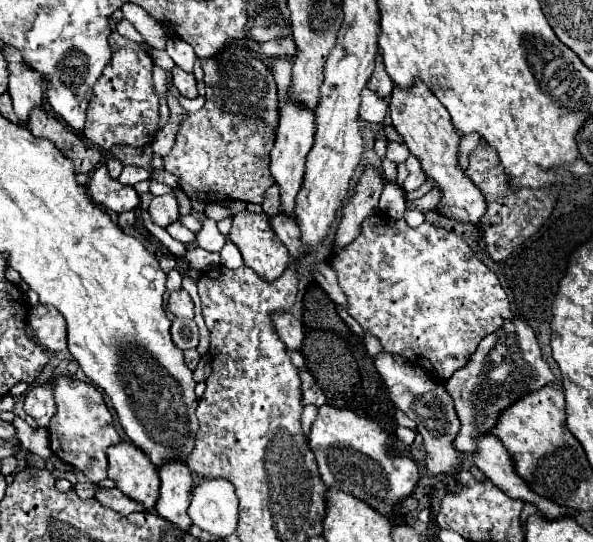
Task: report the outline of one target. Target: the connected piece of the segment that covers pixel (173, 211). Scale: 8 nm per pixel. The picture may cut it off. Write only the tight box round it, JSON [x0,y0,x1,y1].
[148,193,178,227]

